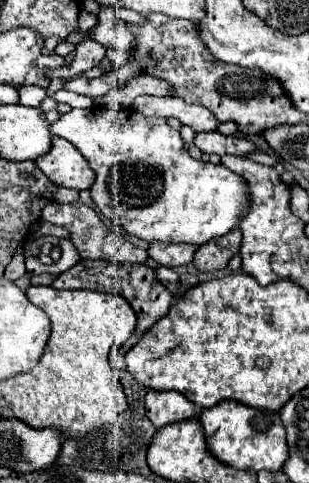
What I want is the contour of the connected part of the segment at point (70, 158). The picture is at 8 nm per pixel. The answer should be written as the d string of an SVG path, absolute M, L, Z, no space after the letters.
M53 135L53 147L47 155L39 157L35 165L59 187L69 189L89 189L93 183L93 171L89 169L85 157L65 139Z

